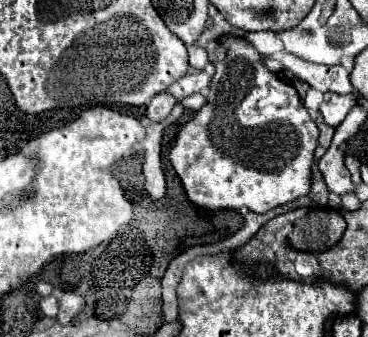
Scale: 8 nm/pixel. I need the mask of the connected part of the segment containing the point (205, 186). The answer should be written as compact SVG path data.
M222 36L220 42L228 46L228 56L216 66L210 82L206 104L186 122L170 150L170 162L184 186L188 200L208 212L248 208L264 214L276 206L288 204L306 196L312 186L314 150L318 146L318 128L292 84L282 82L276 74L260 64L260 54L238 36Z

